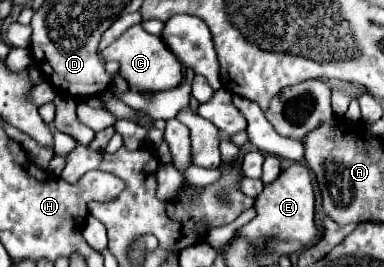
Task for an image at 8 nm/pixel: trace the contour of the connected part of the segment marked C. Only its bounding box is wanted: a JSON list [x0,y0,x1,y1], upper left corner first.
[101,24,183,92]

